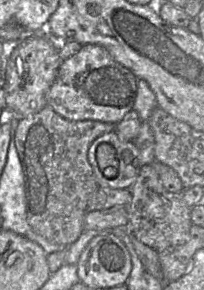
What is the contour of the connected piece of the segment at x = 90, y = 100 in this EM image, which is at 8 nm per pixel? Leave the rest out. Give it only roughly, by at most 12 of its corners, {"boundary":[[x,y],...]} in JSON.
{"boundary":[[100,45],[64,60],[46,100],[71,121],[116,124],[138,78]]}

